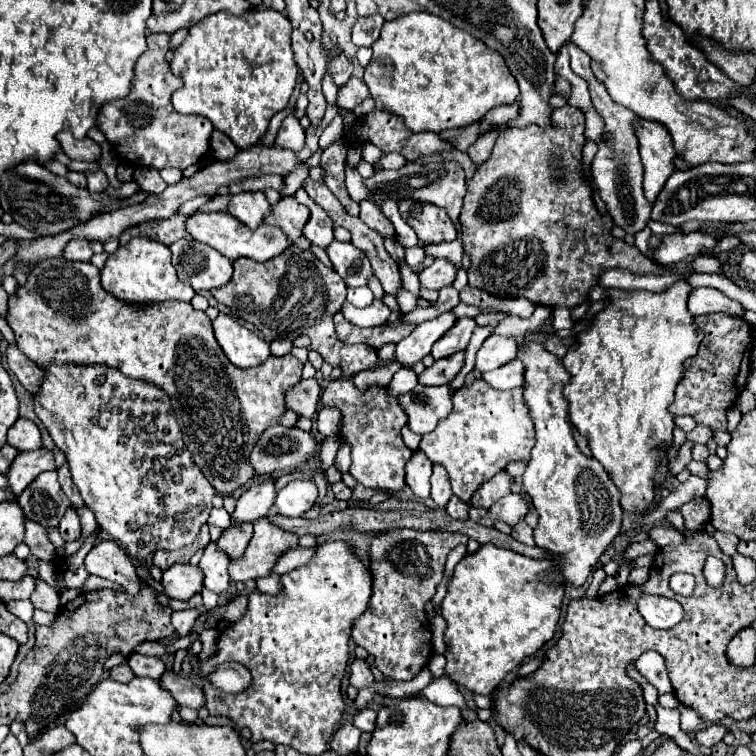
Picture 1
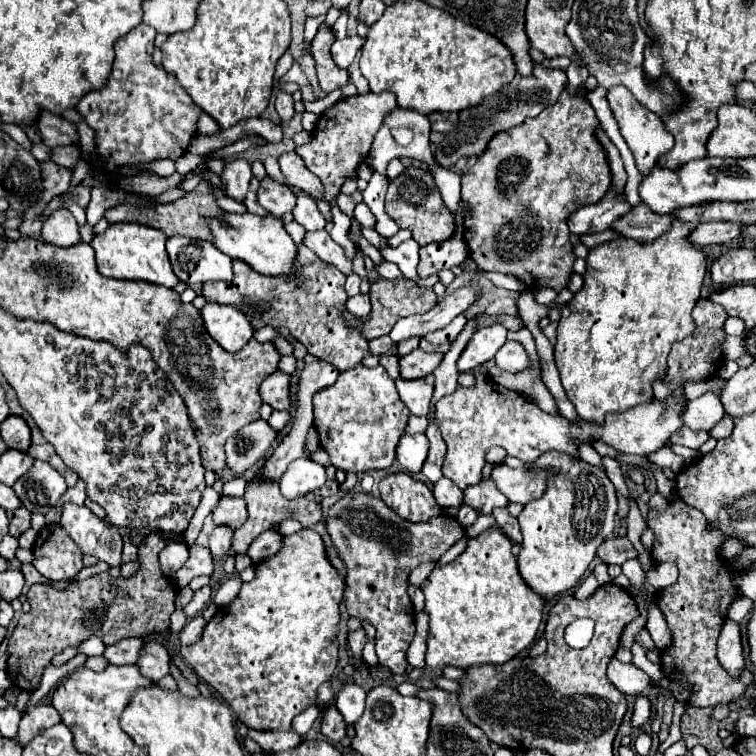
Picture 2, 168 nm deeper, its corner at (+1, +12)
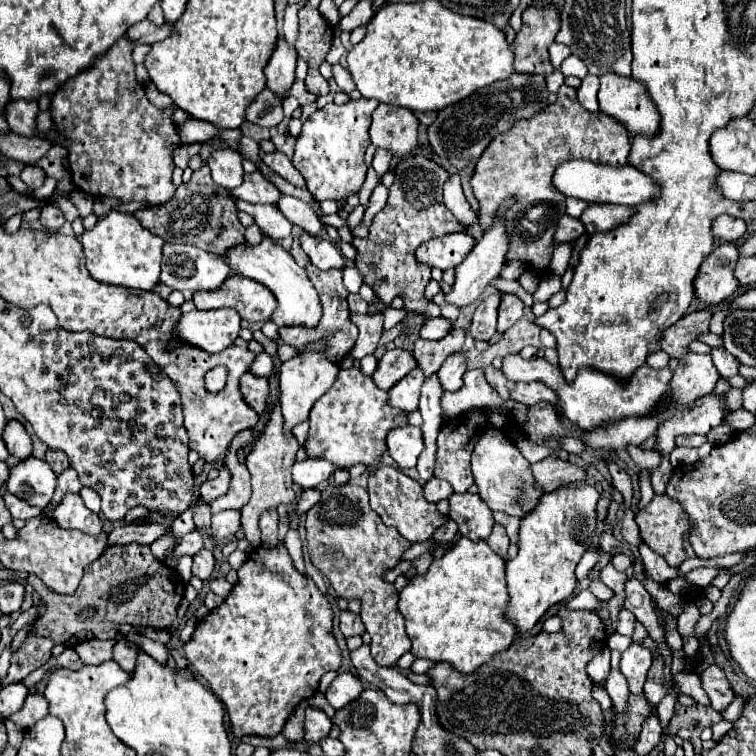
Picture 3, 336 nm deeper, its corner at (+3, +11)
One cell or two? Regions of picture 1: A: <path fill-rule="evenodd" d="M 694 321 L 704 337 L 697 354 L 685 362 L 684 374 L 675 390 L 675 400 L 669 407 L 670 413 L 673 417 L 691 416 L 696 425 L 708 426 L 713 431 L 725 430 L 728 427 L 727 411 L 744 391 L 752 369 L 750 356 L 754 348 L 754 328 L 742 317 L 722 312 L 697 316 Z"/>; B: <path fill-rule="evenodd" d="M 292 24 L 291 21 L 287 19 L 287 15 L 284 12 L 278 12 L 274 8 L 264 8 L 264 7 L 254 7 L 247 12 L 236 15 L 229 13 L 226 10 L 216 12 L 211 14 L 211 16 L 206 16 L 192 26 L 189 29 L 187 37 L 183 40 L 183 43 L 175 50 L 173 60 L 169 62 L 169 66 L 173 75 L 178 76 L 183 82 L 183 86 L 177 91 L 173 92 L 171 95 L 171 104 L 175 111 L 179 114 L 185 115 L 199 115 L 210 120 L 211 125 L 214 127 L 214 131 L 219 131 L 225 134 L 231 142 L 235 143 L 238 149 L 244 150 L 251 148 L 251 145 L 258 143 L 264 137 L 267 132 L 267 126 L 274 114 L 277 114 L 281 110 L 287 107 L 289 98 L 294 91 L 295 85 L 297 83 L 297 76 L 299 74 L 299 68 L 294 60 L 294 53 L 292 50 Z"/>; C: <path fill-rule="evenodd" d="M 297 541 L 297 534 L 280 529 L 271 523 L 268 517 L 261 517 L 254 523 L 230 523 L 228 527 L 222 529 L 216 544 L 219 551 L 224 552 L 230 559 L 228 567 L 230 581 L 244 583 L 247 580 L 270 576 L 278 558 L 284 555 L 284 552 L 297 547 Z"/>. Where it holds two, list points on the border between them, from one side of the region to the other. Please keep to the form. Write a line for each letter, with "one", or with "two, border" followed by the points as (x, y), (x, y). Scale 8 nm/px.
A: one
B: one
C: two, border (253, 523), (252, 535), (242, 554), (237, 558), (230, 559)

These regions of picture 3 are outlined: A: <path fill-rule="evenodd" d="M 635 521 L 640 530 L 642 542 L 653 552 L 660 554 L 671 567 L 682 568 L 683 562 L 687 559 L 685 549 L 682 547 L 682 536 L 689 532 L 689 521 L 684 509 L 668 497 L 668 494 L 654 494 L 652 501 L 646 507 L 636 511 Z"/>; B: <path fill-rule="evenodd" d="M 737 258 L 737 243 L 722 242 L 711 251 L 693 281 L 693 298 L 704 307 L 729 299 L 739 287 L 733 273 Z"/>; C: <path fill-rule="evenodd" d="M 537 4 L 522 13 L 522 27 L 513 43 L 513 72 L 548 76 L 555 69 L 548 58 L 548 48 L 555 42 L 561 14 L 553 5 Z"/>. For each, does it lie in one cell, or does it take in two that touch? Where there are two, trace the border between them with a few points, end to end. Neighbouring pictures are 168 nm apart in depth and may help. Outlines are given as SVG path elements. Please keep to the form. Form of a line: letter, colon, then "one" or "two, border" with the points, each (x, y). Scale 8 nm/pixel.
A: one
B: one
C: one

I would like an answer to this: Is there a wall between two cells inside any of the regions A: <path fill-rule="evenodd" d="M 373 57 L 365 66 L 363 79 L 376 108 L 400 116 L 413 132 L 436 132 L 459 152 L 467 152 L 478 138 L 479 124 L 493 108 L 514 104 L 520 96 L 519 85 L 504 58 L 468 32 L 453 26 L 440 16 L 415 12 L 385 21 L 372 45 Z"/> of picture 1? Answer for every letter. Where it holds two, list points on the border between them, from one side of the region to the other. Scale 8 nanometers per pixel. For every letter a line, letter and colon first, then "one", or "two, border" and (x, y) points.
A: two, border (477, 123), (473, 122), (461, 127), (452, 127), (437, 132)

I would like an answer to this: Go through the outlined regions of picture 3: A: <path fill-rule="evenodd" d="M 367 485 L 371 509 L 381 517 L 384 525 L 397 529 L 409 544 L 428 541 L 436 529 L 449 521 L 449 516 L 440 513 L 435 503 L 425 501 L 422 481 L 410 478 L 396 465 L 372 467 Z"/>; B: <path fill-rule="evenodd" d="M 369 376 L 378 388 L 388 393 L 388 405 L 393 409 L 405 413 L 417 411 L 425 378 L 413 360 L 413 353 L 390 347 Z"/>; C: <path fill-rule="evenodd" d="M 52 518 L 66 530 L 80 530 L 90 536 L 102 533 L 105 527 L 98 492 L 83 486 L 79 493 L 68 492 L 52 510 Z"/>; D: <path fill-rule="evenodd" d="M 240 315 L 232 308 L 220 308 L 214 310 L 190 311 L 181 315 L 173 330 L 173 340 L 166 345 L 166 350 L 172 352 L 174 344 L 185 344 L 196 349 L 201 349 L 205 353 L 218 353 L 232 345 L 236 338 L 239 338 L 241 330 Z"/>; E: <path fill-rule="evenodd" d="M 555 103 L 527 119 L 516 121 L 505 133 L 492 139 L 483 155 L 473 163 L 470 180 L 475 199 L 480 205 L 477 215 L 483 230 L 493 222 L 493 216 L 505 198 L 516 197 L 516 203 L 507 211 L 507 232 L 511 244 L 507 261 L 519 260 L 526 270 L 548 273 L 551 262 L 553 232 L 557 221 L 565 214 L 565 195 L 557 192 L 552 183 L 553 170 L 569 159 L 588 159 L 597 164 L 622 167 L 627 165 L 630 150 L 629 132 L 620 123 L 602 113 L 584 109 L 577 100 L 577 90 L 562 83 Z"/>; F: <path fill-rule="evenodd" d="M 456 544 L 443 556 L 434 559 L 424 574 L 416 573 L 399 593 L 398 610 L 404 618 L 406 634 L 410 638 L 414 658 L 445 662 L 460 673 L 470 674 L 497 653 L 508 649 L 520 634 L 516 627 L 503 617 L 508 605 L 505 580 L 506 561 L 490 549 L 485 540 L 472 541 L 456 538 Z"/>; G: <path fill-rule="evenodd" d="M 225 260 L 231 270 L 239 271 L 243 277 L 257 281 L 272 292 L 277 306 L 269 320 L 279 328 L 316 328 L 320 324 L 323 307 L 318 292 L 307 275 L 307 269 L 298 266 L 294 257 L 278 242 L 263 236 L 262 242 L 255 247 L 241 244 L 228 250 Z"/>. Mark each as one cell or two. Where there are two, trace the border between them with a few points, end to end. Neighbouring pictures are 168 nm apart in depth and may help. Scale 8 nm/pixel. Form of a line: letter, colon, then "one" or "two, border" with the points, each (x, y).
A: one
B: two, border (416, 367), (402, 376), (386, 391)
C: two, border (79, 493), (83, 503), (99, 515)
D: one
E: one
F: one
G: one

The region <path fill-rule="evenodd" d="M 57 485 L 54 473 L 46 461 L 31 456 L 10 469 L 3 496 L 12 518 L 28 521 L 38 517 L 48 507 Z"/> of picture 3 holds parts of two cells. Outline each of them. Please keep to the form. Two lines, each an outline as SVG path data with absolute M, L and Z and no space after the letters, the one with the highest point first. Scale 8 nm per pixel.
M31 456L21 460L10 469L7 492L27 501L29 505L48 507L57 485L57 473L54 473L46 461Z
M5 492L3 496L6 508L11 513L12 518L22 519L22 521L28 521L33 517L38 517L43 512L42 508L29 505L27 501L15 497L10 492Z

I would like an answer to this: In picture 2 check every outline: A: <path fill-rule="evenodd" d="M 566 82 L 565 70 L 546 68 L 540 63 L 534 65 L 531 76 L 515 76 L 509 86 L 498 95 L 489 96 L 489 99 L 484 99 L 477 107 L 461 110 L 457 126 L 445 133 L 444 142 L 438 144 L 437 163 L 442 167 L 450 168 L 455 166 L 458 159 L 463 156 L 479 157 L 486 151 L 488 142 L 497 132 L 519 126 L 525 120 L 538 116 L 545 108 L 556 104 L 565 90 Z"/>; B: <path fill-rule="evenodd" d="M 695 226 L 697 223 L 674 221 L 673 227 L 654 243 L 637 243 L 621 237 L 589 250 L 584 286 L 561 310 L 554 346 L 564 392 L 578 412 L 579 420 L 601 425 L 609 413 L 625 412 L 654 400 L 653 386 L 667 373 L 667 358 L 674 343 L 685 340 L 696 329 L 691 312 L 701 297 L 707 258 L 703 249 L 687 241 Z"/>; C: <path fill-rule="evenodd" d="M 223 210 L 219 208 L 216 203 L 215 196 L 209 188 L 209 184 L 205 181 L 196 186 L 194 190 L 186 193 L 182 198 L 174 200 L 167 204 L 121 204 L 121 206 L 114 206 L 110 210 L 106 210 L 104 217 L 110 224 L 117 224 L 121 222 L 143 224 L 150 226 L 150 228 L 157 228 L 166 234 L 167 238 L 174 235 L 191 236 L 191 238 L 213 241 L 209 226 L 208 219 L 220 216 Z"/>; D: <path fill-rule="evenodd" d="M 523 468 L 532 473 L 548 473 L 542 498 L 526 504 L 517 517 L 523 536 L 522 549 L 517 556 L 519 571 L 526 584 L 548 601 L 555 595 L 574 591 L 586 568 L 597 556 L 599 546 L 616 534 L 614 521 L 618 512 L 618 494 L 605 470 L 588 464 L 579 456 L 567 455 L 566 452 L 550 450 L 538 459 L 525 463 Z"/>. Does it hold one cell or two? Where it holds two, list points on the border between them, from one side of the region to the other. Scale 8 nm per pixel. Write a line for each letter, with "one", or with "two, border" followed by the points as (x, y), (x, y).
A: one
B: one
C: one
D: one

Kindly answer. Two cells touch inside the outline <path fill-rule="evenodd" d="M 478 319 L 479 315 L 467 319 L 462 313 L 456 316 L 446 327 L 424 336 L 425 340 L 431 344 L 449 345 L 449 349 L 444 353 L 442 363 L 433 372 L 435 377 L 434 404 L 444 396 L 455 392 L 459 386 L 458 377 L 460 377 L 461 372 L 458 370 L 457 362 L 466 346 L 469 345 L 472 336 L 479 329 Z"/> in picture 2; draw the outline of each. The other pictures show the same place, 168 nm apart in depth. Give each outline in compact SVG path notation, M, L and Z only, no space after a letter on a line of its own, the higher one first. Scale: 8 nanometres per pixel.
M459 314L456 316L450 324L446 327L438 330L437 332L432 332L431 334L426 334L424 336L425 340L428 340L431 344L441 345L452 343L453 340L462 333L462 329L466 326L467 318L464 314Z
M479 315L467 319L466 326L462 329L462 333L458 335L452 343L449 343L449 349L444 353L442 363L438 365L438 369L434 370L435 377L433 403L438 402L444 396L455 392L460 373L457 362L459 356L469 345L472 336L479 329L478 325Z

